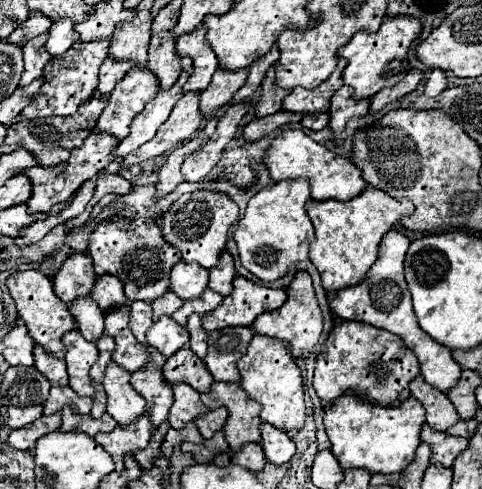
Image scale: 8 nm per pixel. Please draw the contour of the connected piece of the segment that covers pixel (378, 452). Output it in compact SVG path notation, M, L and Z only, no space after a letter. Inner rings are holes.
M348 391L326 409L324 429L342 469L362 467L370 473L396 473L412 463L414 451L420 445L420 429L424 421L424 407L414 397L408 397L396 407L382 407Z

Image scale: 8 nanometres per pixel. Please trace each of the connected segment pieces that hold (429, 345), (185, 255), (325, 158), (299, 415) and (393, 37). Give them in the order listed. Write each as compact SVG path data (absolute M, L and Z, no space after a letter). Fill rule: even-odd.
M388 231L380 243L378 259L370 267L368 275L354 287L344 287L336 293L336 297L330 301L332 313L336 313L340 319L348 321L362 321L368 325L374 325L378 329L386 329L394 335L398 335L418 357L422 377L436 389L448 391L454 387L456 379L460 379L460 365L452 359L452 351L438 341L434 341L428 333L424 333L418 325L418 319L412 309L412 297L404 279L404 257L410 245L410 237L400 231Z
M194 191L176 199L162 215L164 239L180 249L184 263L200 263L210 269L218 263L220 251L226 247L226 235L232 223L238 221L238 205L220 191Z
M288 129L282 131L268 147L264 153L264 165L270 171L270 177L274 183L284 181L284 179L298 179L306 177L310 181L310 195L316 201L328 201L328 199L338 199L338 201L348 201L366 187L362 179L362 171L356 169L346 157L340 157L332 151L328 151L324 145L312 141L304 131L300 129Z
M254 335L246 355L238 361L238 371L242 377L242 389L248 393L248 397L256 399L262 405L260 419L264 423L270 423L282 431L288 429L302 429L306 419L306 407L304 407L304 385L300 377L300 369L290 355L288 347L280 343L278 339L266 337L266 335Z
M406 15L388 17L376 33L370 31L356 31L354 37L338 51L338 57L346 57L350 63L344 69L344 83L354 89L354 99L368 99L384 87L394 87L400 83L410 65L408 65L408 49L412 41L420 35L422 23L420 19L412 19Z

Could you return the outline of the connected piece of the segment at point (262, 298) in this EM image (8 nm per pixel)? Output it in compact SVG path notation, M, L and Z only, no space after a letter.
M236 277L232 293L224 297L214 311L202 317L202 327L206 331L216 331L232 325L248 327L258 315L278 309L280 305L284 305L284 301L286 301L284 289L262 287L246 277Z

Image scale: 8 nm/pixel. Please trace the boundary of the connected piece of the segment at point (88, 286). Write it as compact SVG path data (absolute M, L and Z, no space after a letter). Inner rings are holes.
M72 253L54 277L54 293L70 305L78 297L86 297L92 291L96 273L92 257L88 253Z

